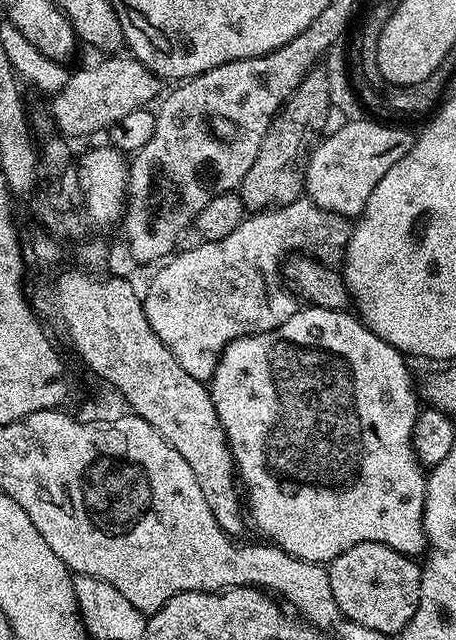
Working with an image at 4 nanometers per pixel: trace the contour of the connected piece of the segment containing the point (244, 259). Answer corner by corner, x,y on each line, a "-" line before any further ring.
306,195
288,205
276,205
273,209
252,212
240,223
237,231
233,231
233,235
225,235
225,239
216,241
200,240
199,245
192,249
187,249
184,253
176,252
170,259
164,260
156,268
160,269
152,275
147,293
145,289
142,294
145,319
149,321
153,335
157,335
157,339
165,343
165,347
169,347
177,363
181,363
181,367
185,367
185,371
189,371
193,379
210,382
219,357
230,341
252,333
267,333
279,325
281,314
275,310
275,305
267,294
267,281
263,278
263,269
259,264
277,256
279,252
291,253
294,249
301,249
297,251
310,255
325,266
334,266
343,260
352,228
352,222
348,218
317,207

